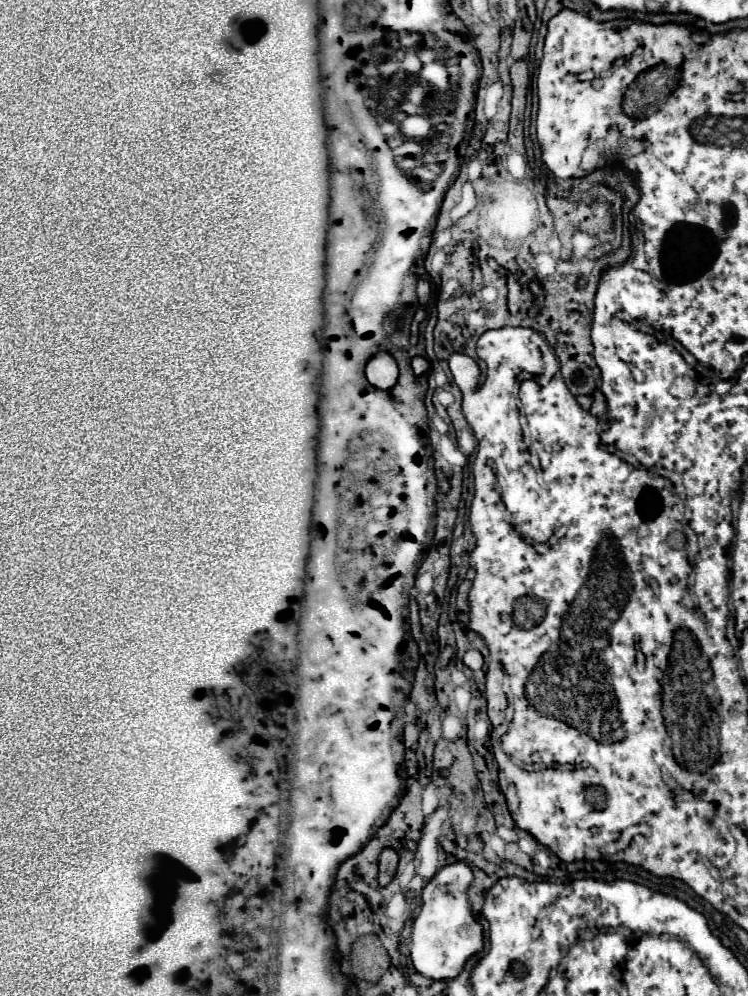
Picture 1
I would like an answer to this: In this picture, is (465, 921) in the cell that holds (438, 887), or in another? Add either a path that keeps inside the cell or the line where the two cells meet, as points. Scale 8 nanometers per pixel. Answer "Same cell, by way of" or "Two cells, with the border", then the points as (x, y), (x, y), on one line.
Same cell, by way of (452, 909)

